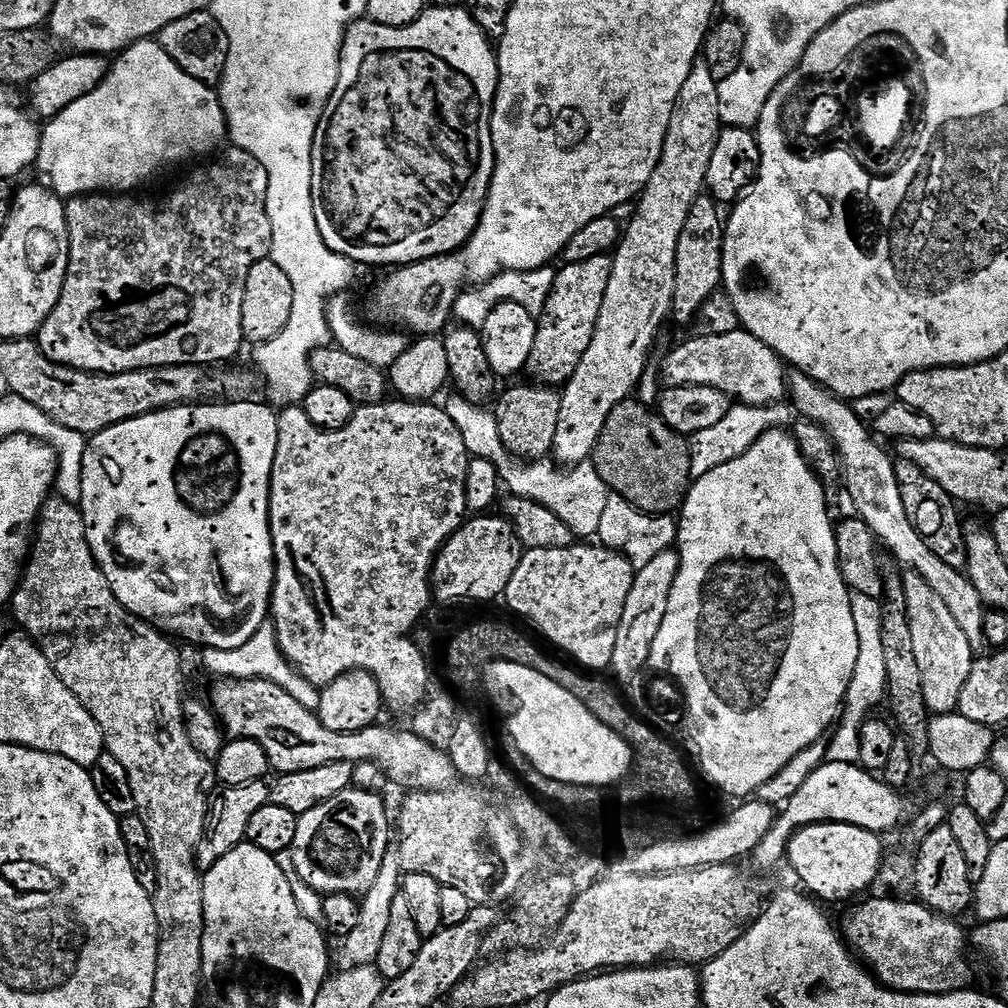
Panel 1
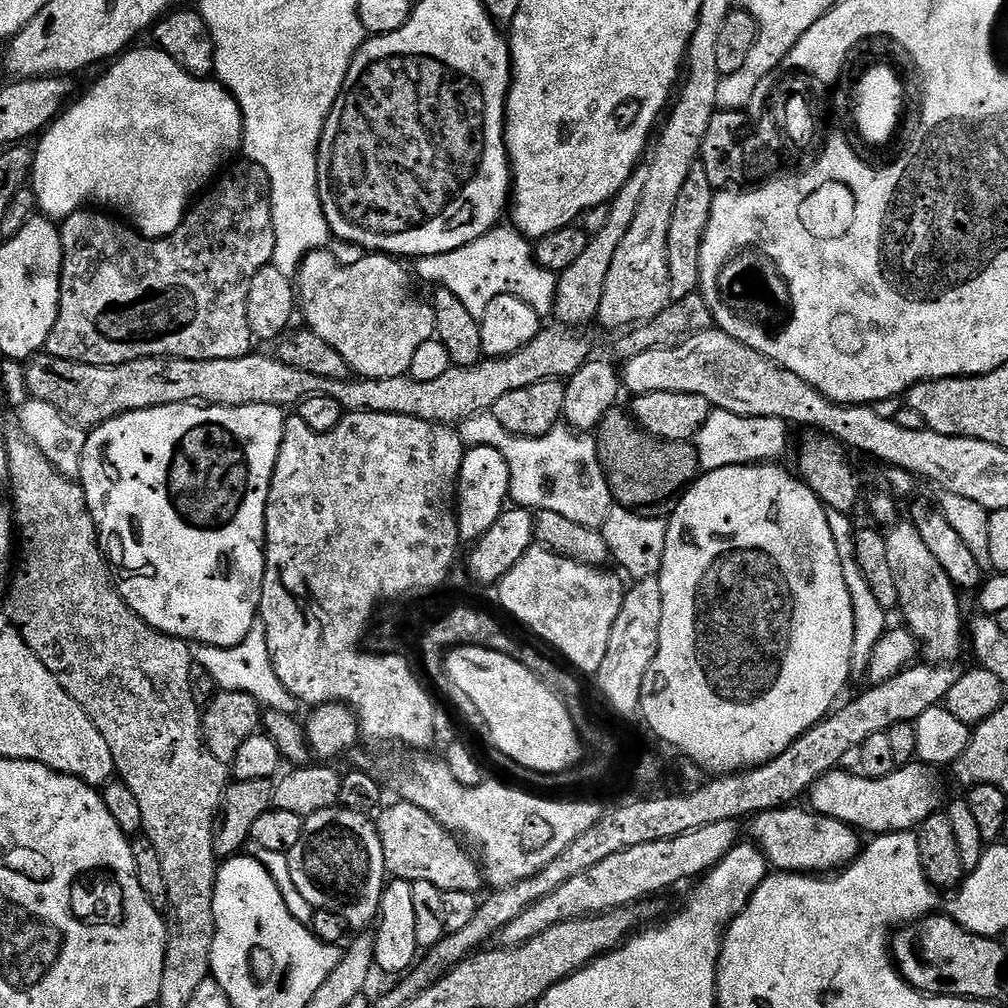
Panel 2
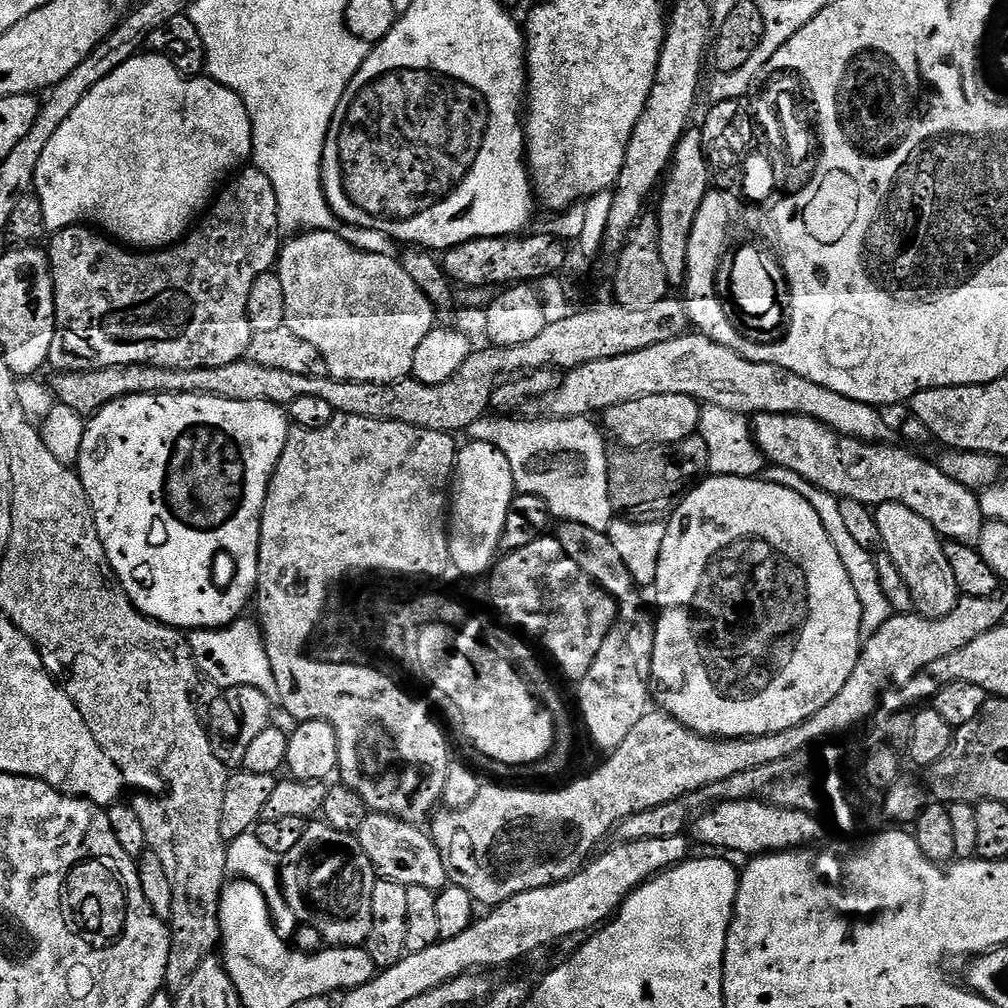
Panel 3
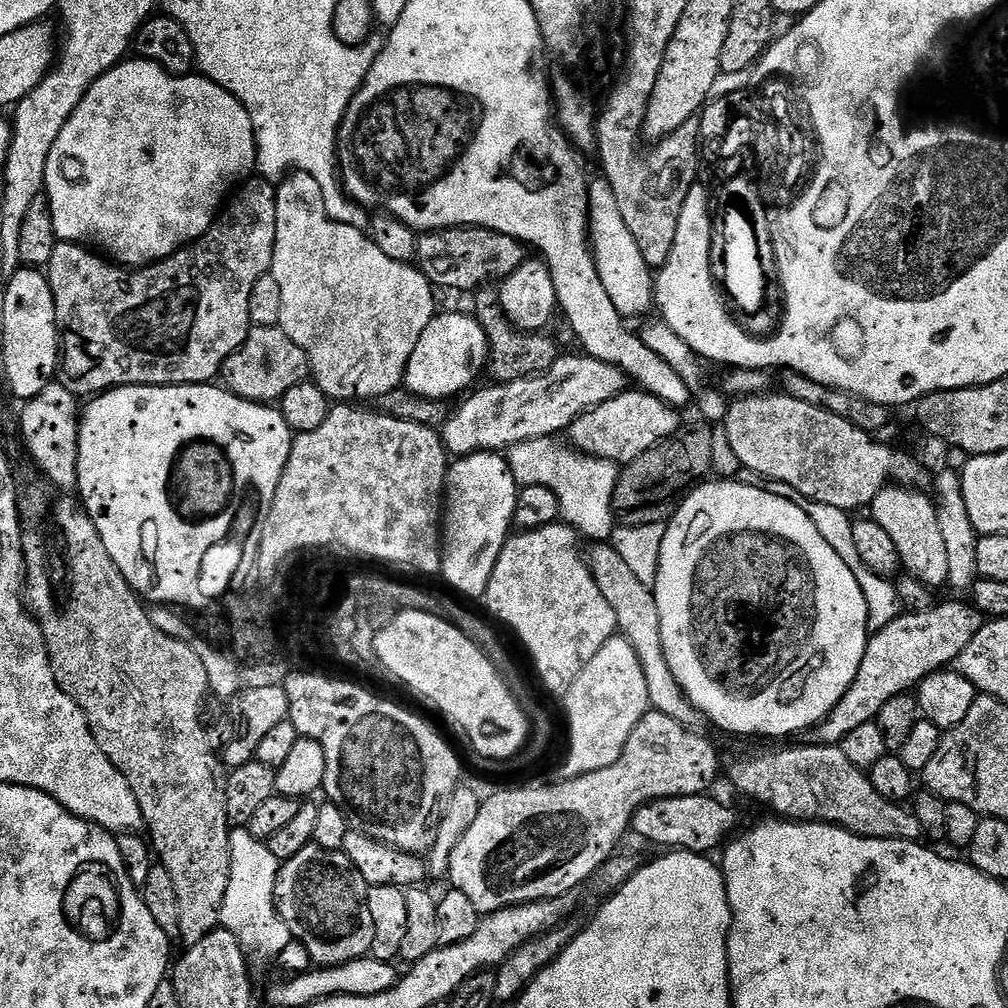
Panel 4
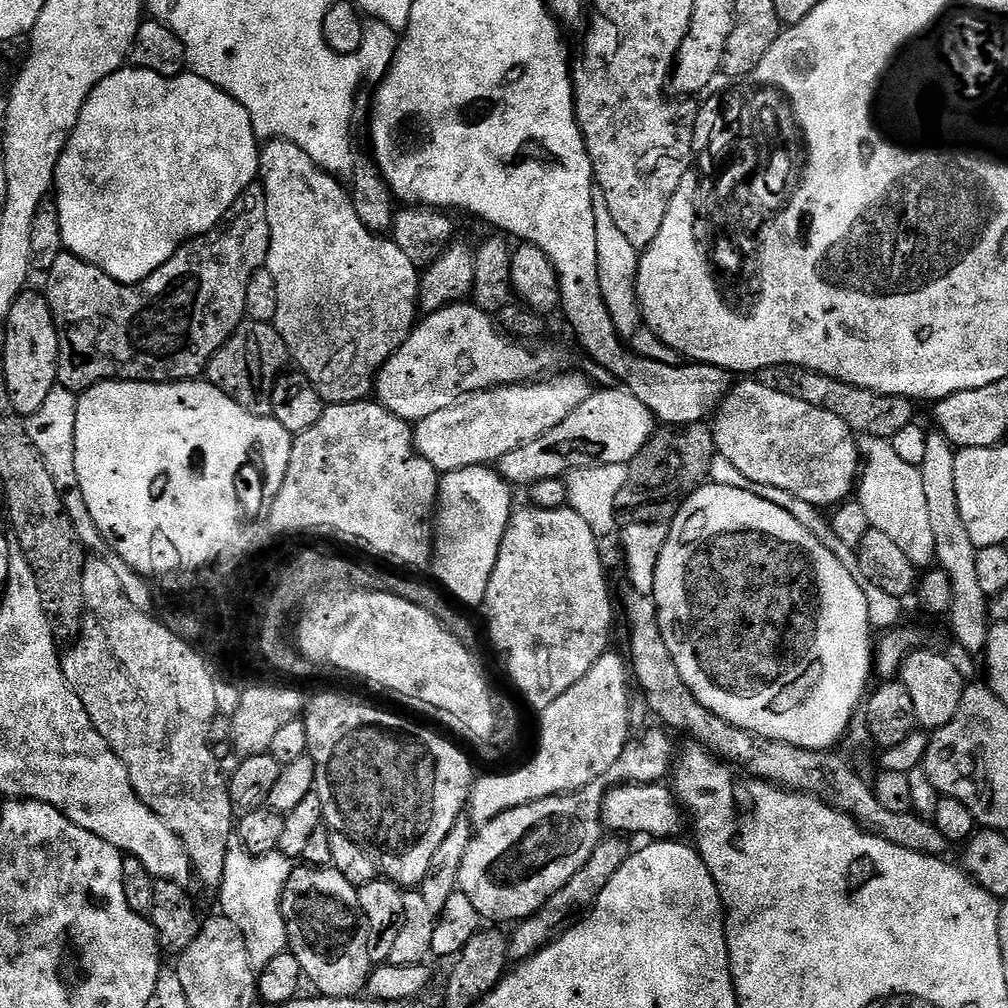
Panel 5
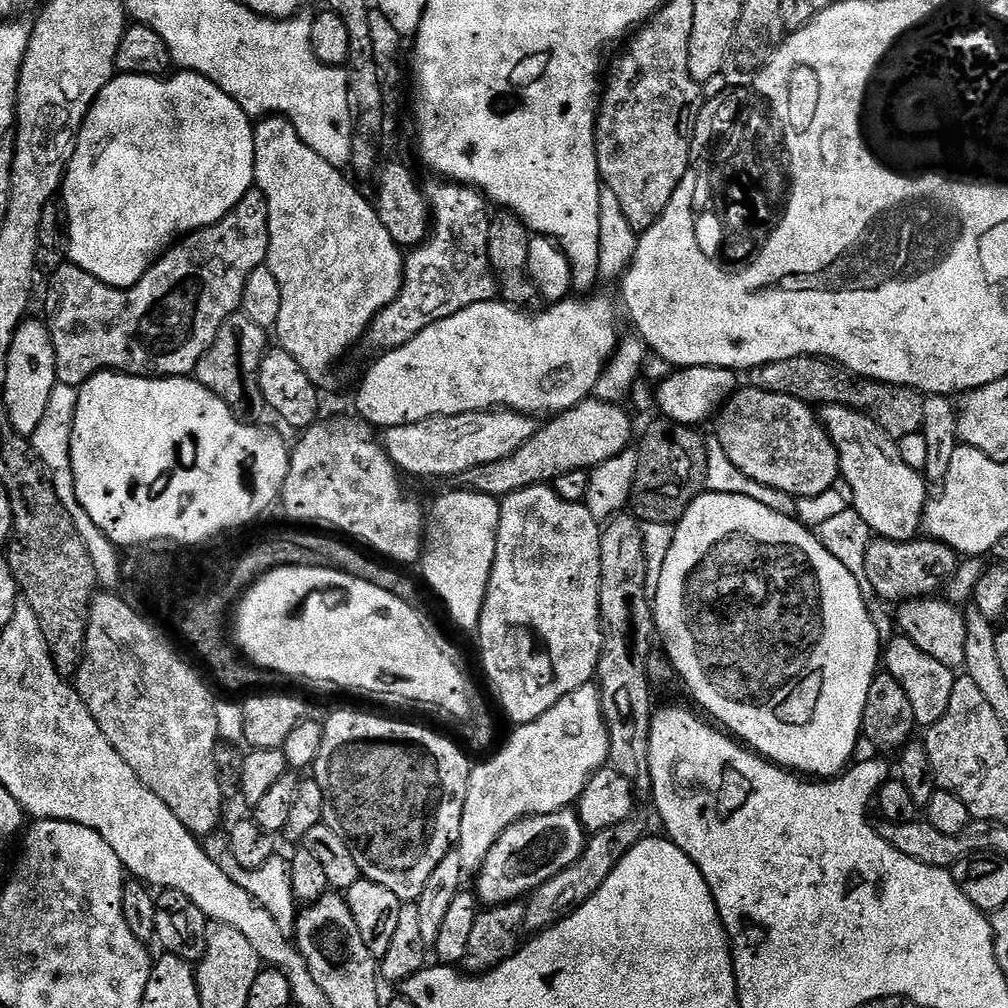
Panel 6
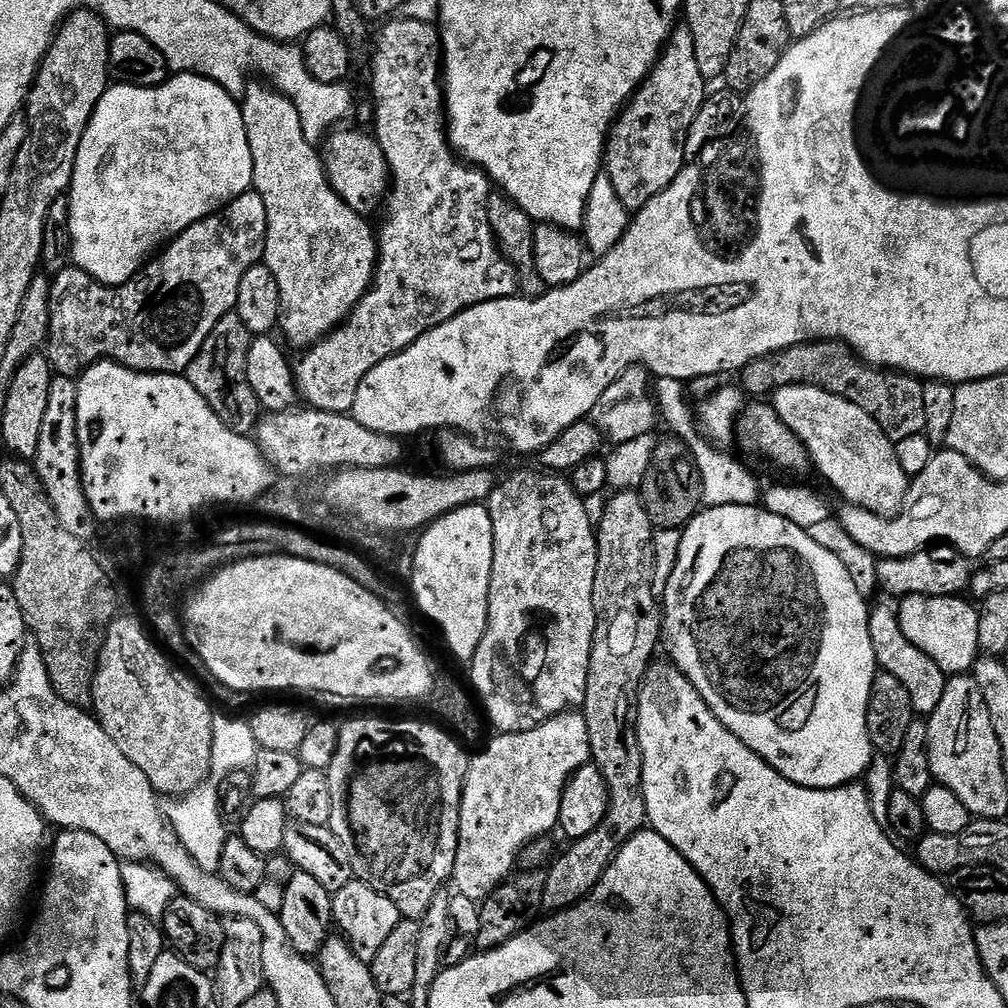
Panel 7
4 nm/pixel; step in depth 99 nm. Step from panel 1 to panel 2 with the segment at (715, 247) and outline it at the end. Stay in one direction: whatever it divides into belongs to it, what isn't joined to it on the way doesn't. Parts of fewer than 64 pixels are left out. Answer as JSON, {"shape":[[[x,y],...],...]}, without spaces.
{"shape":[[[696,167],[686,178],[686,186],[682,186],[682,194],[678,194],[678,202],[674,206],[674,218],[670,222],[668,235],[668,269],[670,270],[670,294],[673,301],[686,298],[695,293],[700,286],[700,251],[702,238],[710,222],[710,210],[714,189],[710,178],[706,178],[703,167]]]}

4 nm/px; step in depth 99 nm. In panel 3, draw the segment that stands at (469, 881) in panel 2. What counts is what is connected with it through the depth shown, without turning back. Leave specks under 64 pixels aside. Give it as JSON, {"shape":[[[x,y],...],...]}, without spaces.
{"shape":[[[368,812],[364,819],[359,821],[354,835],[360,841],[366,858],[370,858],[370,862],[383,879],[403,884],[405,888],[426,886],[426,890],[438,893],[450,883],[448,866],[442,855],[441,845],[434,842],[431,835],[422,829],[423,827],[408,824],[396,816]]]}

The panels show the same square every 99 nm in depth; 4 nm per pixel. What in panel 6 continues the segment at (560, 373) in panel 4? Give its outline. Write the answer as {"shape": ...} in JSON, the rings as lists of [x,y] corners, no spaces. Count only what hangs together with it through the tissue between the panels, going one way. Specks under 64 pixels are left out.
{"shape":[[[511,410],[467,412],[457,416],[431,416],[417,424],[403,424],[387,429],[382,443],[388,457],[401,473],[412,476],[452,476],[458,478],[474,466],[510,458],[536,432],[535,419]]]}

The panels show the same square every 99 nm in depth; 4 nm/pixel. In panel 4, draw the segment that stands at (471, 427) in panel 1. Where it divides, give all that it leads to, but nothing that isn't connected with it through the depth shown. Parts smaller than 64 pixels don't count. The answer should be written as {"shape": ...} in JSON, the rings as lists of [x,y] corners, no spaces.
{"shape":[[[555,437],[530,439],[509,449],[506,459],[517,485],[540,485],[554,490],[558,497],[561,519],[569,527],[576,529],[585,539],[590,538],[589,541],[609,541],[616,527],[612,502],[619,476],[619,465],[612,460],[590,456],[558,441]]]}

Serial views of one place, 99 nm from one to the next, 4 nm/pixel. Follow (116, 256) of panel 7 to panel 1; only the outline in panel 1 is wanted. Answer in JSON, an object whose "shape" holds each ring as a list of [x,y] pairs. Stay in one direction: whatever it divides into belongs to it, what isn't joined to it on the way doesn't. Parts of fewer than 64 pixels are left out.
{"shape":[[[155,39],[140,40],[137,44],[131,44],[129,48],[125,48],[111,61],[107,78],[97,88],[90,90],[86,98],[78,98],[74,106],[66,106],[62,114],[53,116],[43,125],[40,133],[38,169],[40,168],[41,174],[45,176],[43,179],[50,185],[52,191],[61,198],[89,194],[132,194],[140,190],[136,188],[142,187],[147,180],[154,179],[163,168],[168,168],[171,164],[184,164],[187,160],[194,159],[195,156],[210,155],[220,143],[225,143],[227,134],[228,119],[222,110],[219,91],[213,85],[198,82],[198,78],[190,78],[190,74],[186,74],[186,70],[182,70],[182,66],[178,66],[178,62],[174,62],[174,58],[170,58],[170,54],[166,54],[166,50]]]}

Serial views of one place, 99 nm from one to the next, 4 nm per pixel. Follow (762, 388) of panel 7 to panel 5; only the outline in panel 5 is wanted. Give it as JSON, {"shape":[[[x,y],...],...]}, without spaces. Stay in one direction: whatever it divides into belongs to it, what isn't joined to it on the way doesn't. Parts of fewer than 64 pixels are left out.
{"shape":[[[779,364],[763,368],[762,371],[755,373],[754,378],[759,384],[766,386],[766,390],[778,390],[778,394],[790,394],[790,398],[799,398],[801,402],[810,402],[810,406],[818,406],[818,410],[830,410],[830,414],[838,414],[838,418],[842,418],[842,422],[846,422],[846,426],[850,426],[853,433],[860,436],[873,436],[892,441],[894,434],[898,434],[898,430],[906,430],[906,426],[910,426],[917,419],[917,405],[913,401],[907,400],[905,396],[887,396],[858,386],[850,386],[838,378],[818,374],[809,368],[799,368],[793,364]]]}

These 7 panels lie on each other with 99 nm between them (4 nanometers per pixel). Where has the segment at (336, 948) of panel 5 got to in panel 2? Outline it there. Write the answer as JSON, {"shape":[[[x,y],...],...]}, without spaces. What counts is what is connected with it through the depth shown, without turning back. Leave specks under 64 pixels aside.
{"shape":[[[337,806],[335,808],[327,808],[326,810],[318,810],[318,814],[307,817],[304,821],[304,829],[302,830],[302,838],[298,838],[298,846],[294,846],[294,850],[286,853],[290,862],[290,878],[294,878],[294,886],[298,886],[298,894],[302,894],[302,898],[313,908],[321,908],[327,912],[338,914],[338,918],[344,921],[349,929],[360,928],[356,930],[364,930],[364,928],[373,923],[379,917],[380,903],[382,902],[382,894],[384,893],[384,885],[386,883],[386,869],[384,866],[384,855],[382,854],[382,838],[376,829],[376,820],[369,813],[355,812],[353,808]]]}

